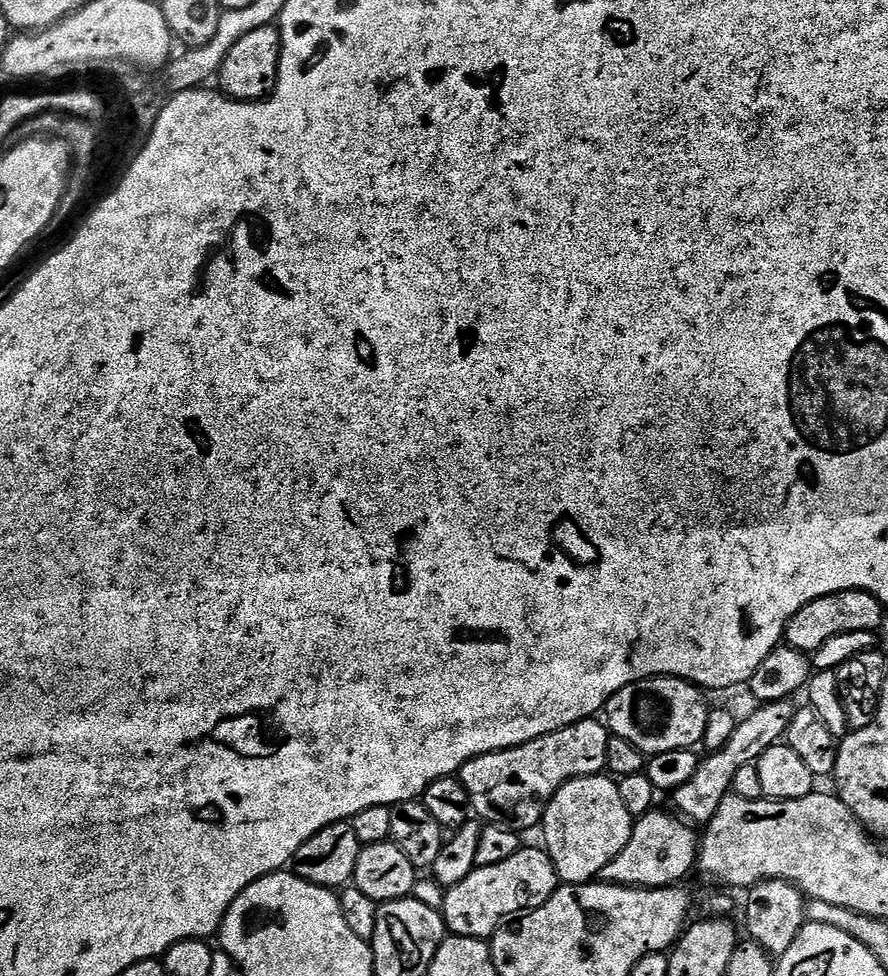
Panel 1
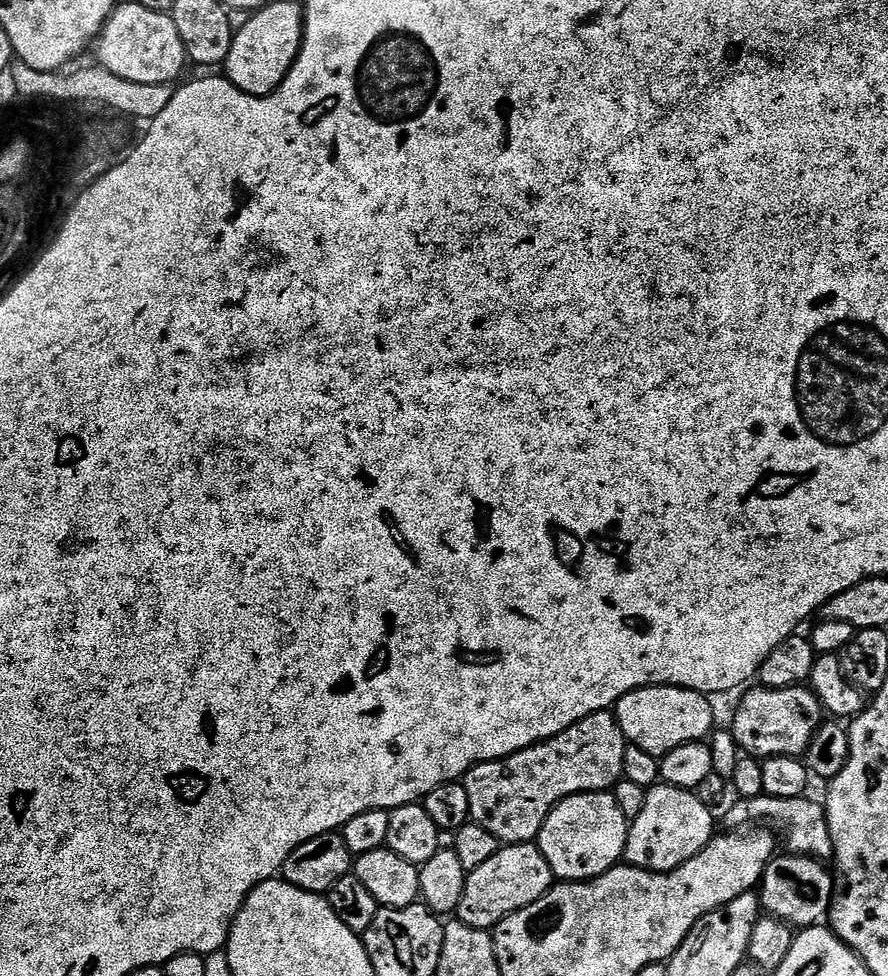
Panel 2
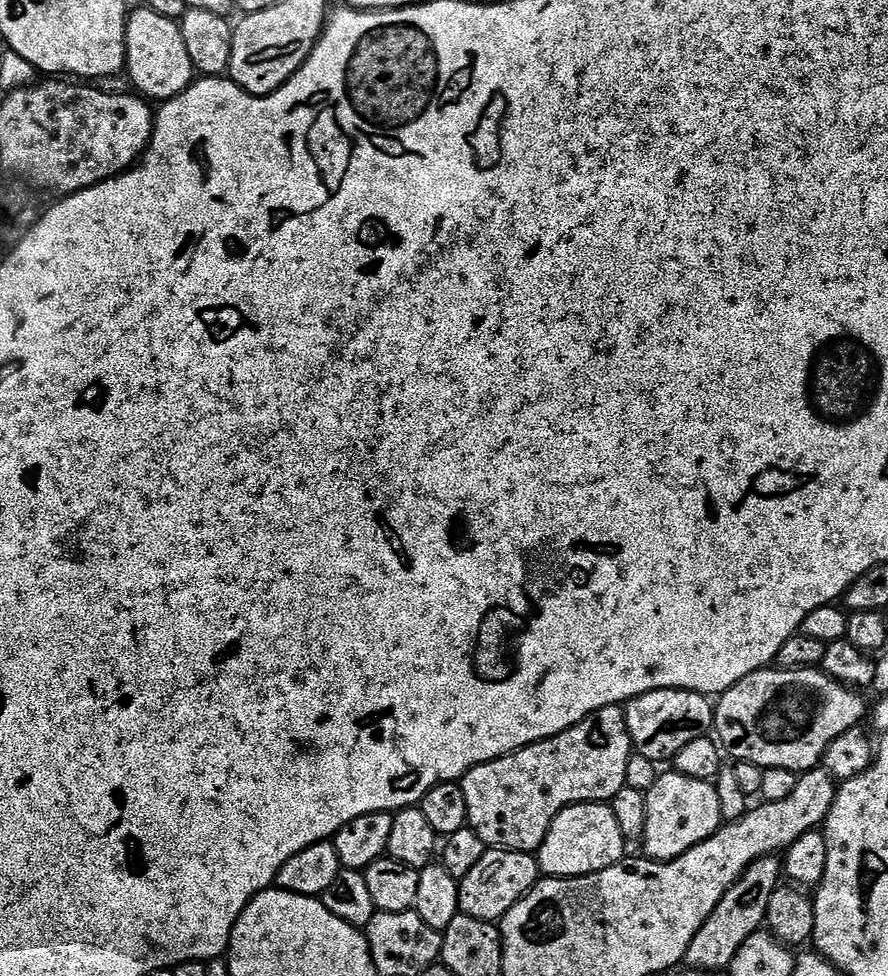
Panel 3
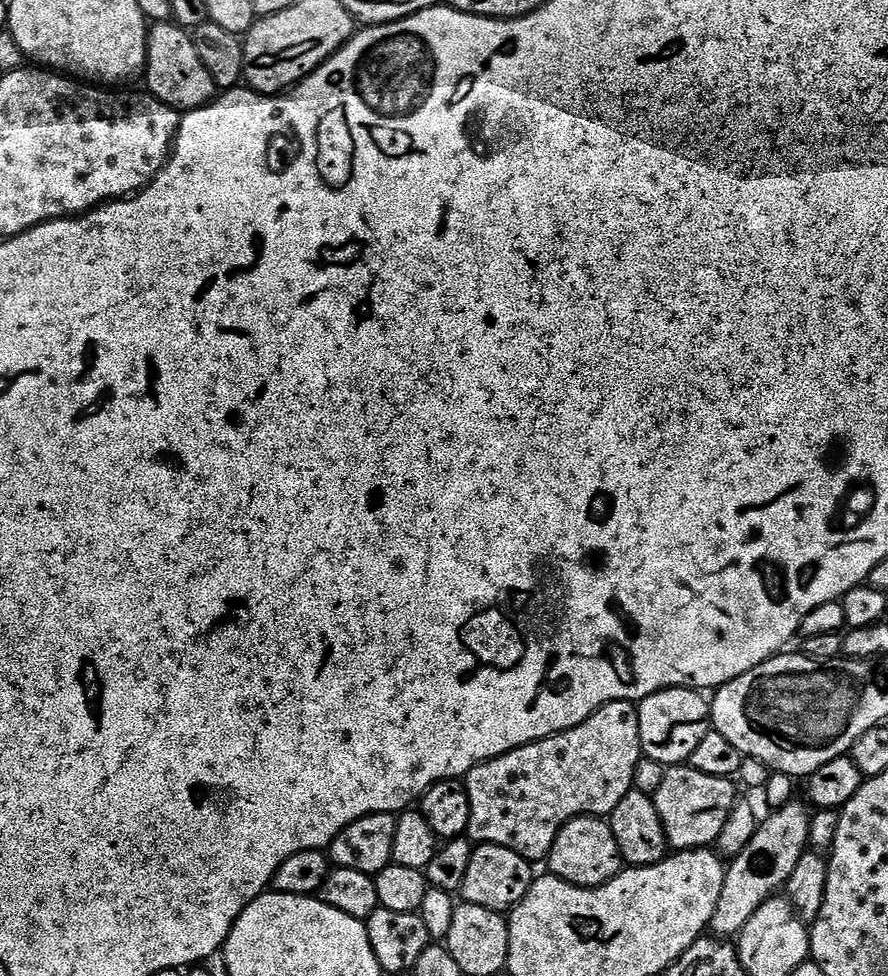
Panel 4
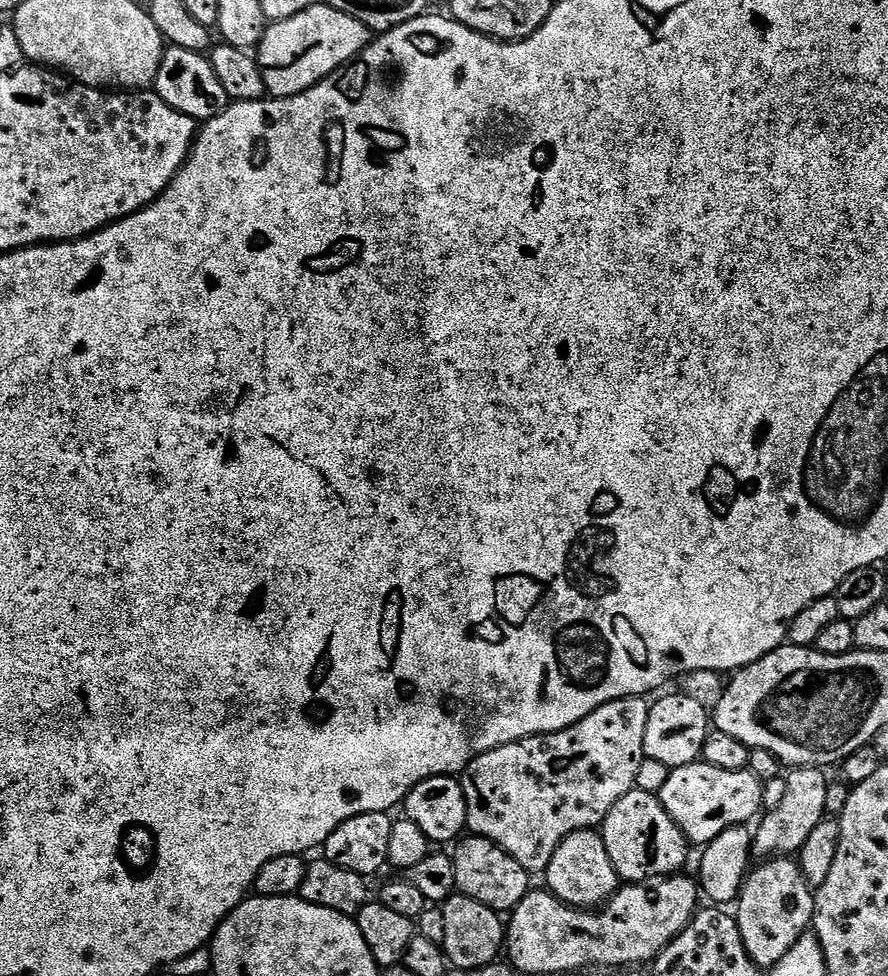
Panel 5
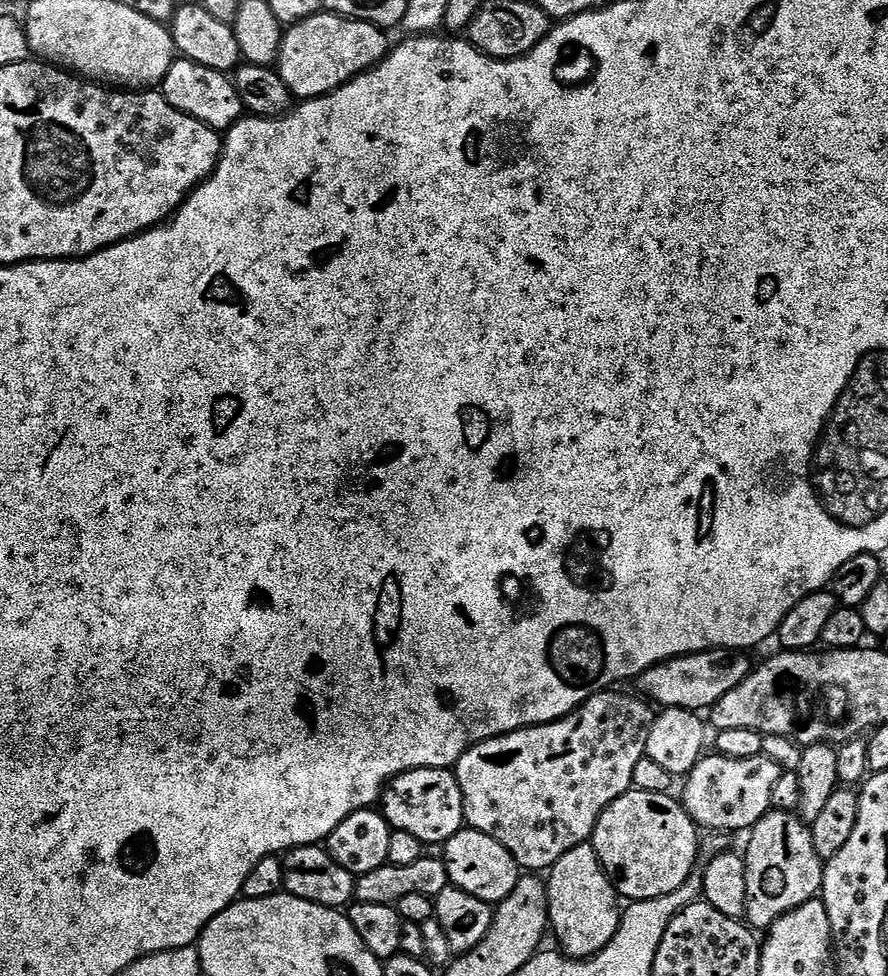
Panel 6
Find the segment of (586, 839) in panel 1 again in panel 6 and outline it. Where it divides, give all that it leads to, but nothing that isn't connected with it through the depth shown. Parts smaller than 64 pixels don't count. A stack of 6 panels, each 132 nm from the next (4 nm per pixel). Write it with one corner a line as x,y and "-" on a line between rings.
591,843
580,844
562,854
562,858
558,858
558,862
547,873
546,887
548,923
551,935
556,935
560,943
557,944
559,951
574,960
597,956
618,930
622,904

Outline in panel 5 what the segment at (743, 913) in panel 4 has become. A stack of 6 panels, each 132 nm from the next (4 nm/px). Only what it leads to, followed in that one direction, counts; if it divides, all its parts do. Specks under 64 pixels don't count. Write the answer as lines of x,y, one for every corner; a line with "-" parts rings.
794,768
786,776
786,798
782,798
782,803
774,810
764,812
759,821
760,829
755,829
752,838
752,855
756,858
788,858
799,853
800,847
810,838
814,831
814,826
818,822
826,819
826,796
829,786
829,777
824,777
825,773
818,768

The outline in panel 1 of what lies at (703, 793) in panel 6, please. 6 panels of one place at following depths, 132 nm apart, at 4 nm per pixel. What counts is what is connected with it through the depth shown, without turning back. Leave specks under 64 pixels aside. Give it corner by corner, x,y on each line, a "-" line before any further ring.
651,810
639,817
632,825
630,842
626,842
618,858
601,870
599,879
609,884
625,884
627,888
671,888
684,882
680,880
686,879
688,871
695,869
698,864
698,836
691,832
693,829
679,815
668,812

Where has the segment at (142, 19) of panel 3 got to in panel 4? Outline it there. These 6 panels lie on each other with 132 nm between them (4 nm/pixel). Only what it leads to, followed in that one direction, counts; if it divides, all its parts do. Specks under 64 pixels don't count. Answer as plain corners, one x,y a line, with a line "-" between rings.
156,22
149,27
147,76
147,91
177,110
203,108
218,95
214,78
210,78
210,70
202,66
202,58
198,58
198,50
194,50
191,35
175,22

